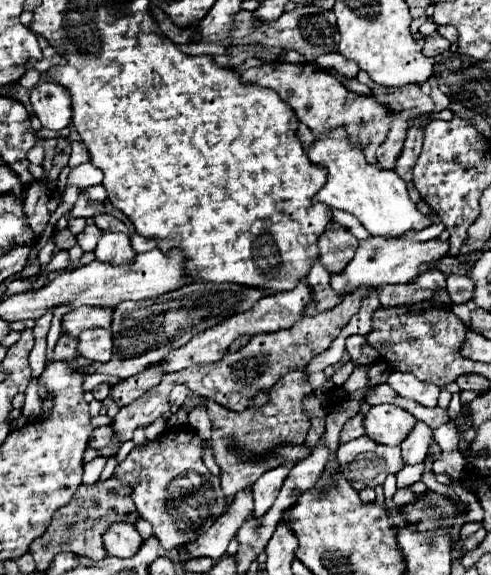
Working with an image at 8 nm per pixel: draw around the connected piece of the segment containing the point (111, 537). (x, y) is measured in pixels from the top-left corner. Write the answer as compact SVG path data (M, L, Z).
M129 522L111 524L111 528L107 528L101 538L103 538L107 554L119 556L119 558L133 556L137 552L137 548L141 546L141 542L143 542L143 538L135 530L135 526L129 524Z

